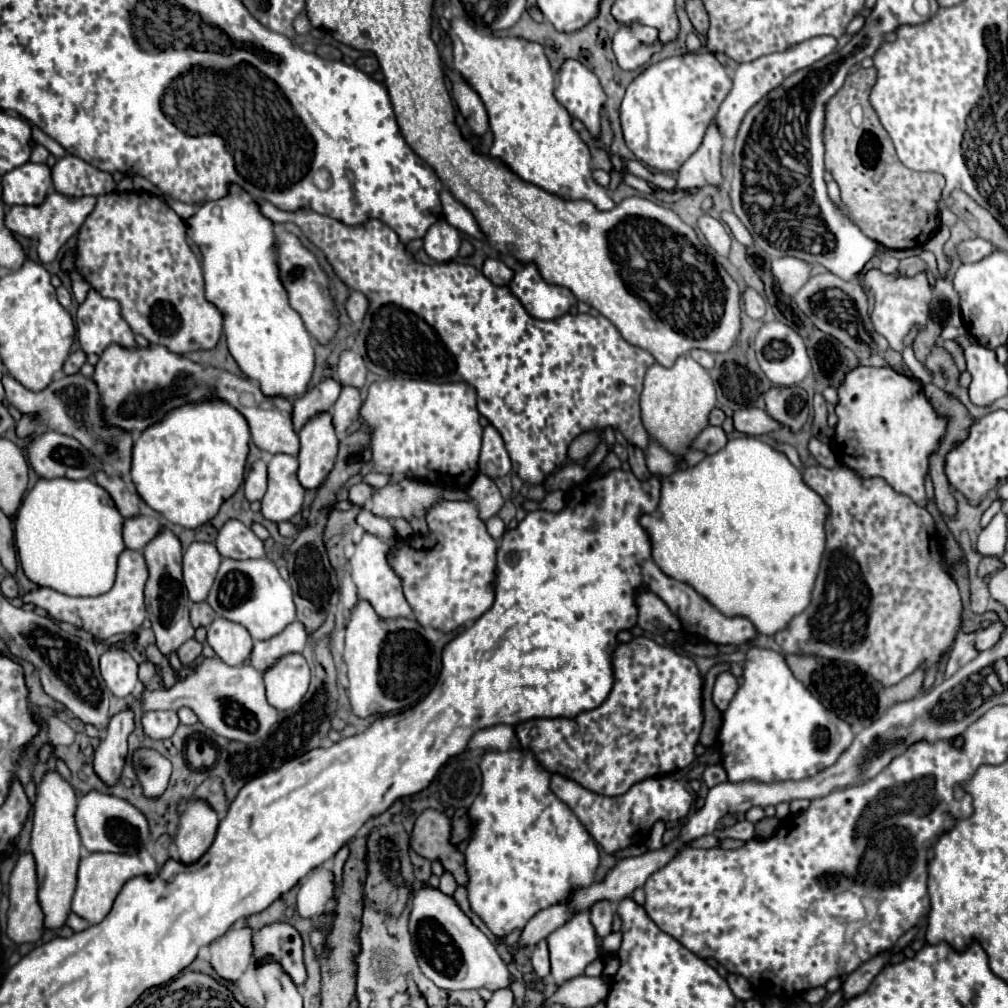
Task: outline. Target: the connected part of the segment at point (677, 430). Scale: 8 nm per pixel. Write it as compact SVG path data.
M681 356L671 368L653 364L645 374L641 392L641 420L649 436L653 436L669 452L683 454L691 440L707 426L709 412L717 406L715 388L709 372L691 356Z

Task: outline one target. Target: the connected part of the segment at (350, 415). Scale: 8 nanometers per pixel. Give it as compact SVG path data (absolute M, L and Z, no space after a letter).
M343 388L337 402L331 408L331 416L333 416L333 428L337 434L345 434L349 430L349 426L353 424L353 420L357 418L361 408L361 396L357 388Z

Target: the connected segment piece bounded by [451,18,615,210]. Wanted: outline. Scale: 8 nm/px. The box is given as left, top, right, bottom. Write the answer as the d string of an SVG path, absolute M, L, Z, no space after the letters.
M455 18L451 24L451 40L453 70L459 72L459 76L479 94L489 114L489 130L493 132L493 148L489 150L489 156L501 160L521 180L535 184L545 192L561 196L563 200L589 200L599 210L611 210L615 204L609 198L609 192L591 178L589 148L573 130L569 112L555 98L555 74L549 66L549 60L541 44L513 36L485 36L475 32L459 18Z

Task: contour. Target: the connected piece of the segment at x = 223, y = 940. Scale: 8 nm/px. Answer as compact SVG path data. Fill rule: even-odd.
M243 922L235 924L229 932L211 944L211 968L227 982L237 982L253 960L251 930Z

